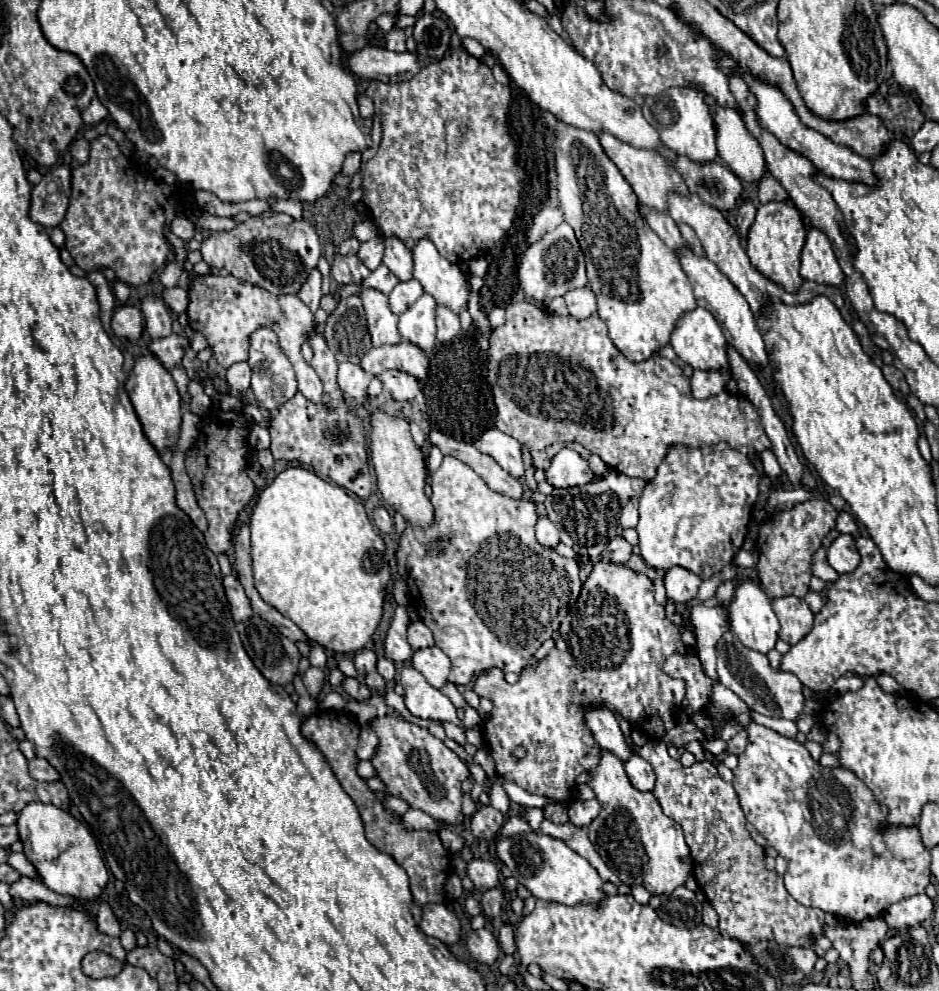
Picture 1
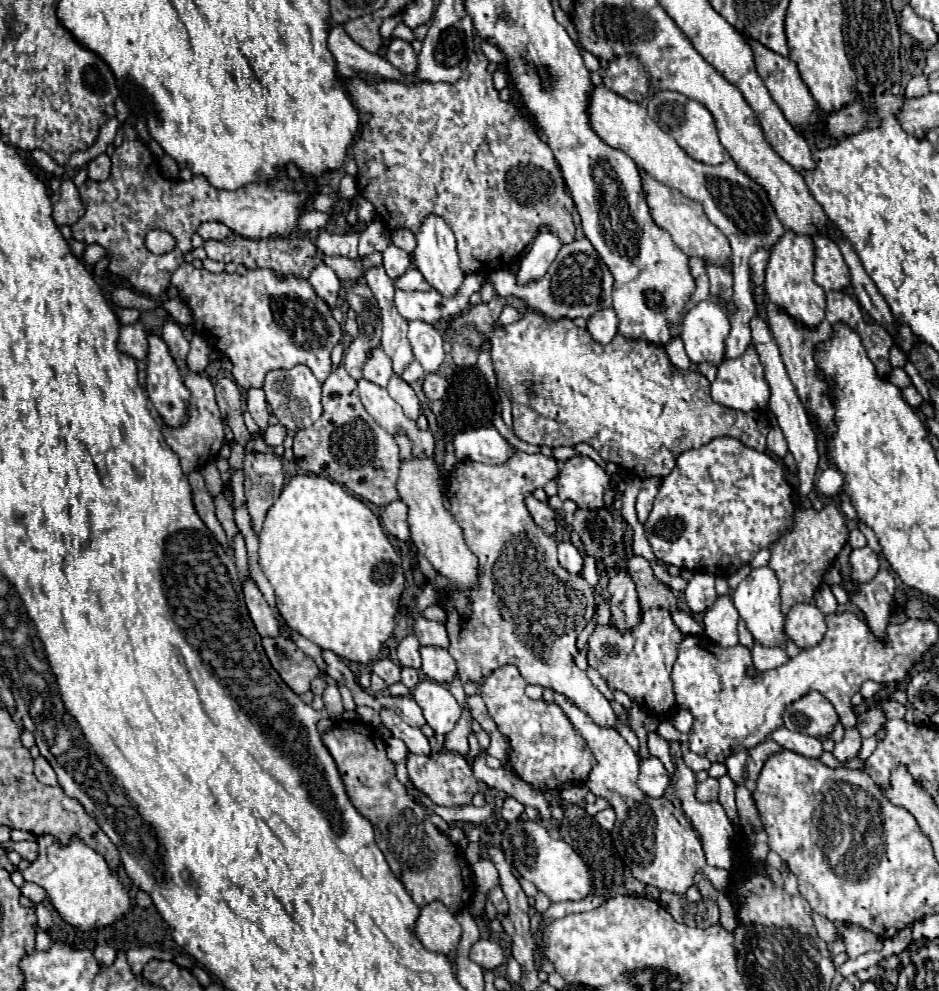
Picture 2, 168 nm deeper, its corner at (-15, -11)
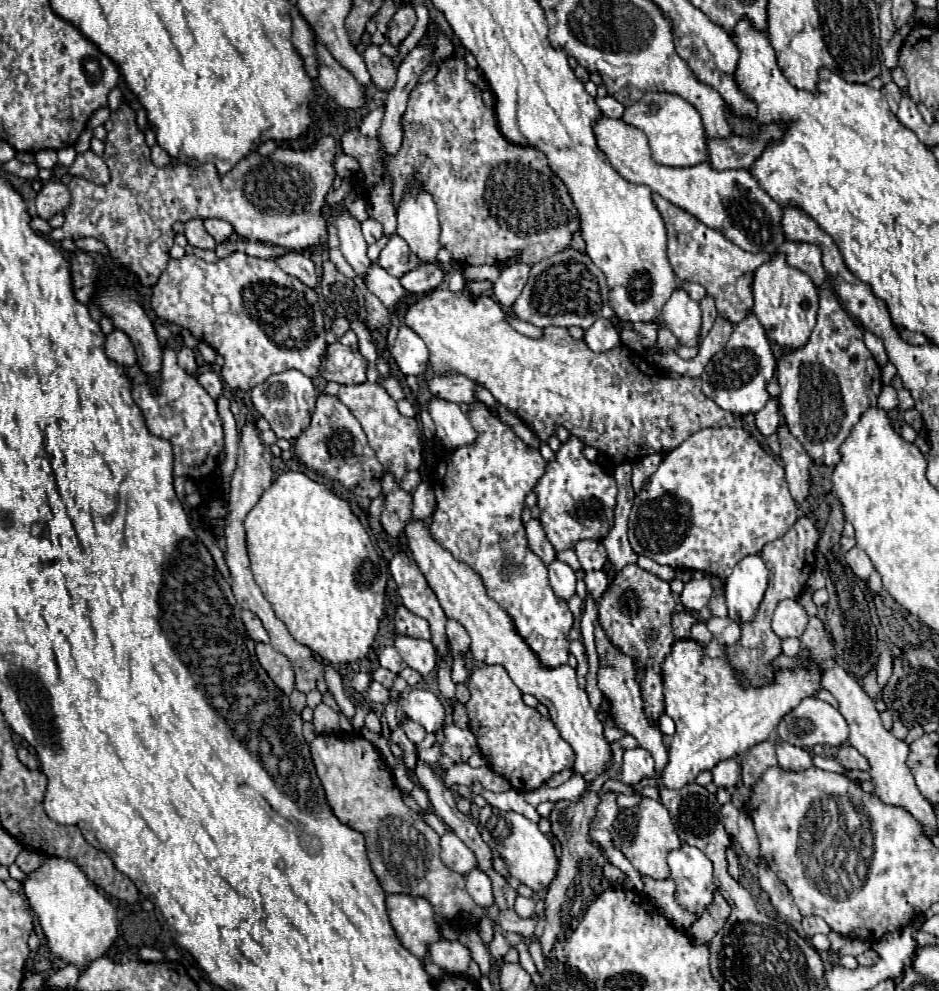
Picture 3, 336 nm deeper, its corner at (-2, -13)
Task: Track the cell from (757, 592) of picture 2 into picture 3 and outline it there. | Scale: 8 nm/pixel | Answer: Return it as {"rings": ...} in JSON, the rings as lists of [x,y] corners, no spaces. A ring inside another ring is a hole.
{"rings":[[[759,554],[745,556],[739,564],[735,564],[731,576],[725,580],[727,608],[733,622],[743,624],[755,616],[767,590],[767,578],[769,570]]]}

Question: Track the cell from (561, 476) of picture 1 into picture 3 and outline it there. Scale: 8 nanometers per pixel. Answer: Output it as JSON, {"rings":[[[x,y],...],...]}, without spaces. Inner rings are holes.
{"rings":[[[571,434],[569,440],[555,452],[555,458],[547,462],[545,474],[533,488],[541,510],[541,526],[557,552],[575,548],[575,544],[581,540],[603,540],[611,530],[617,498],[615,478],[609,476],[599,464],[589,462],[583,456],[583,448],[585,444]]]}

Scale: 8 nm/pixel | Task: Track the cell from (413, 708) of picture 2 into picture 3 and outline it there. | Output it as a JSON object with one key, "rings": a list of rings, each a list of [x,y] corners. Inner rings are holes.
{"rings":[[[409,719],[401,721],[400,728],[405,732],[409,740],[416,745],[420,744],[427,735],[427,732],[420,724],[417,724]]]}

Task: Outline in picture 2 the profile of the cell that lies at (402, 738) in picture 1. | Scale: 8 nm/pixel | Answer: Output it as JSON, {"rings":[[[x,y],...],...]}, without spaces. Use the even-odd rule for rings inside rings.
{"rings":[[[436,750],[430,756],[408,752],[406,768],[408,768],[410,782],[440,806],[446,808],[468,806],[472,804],[472,796],[478,792],[478,780],[474,778],[470,762],[460,754],[452,754],[450,750]]]}

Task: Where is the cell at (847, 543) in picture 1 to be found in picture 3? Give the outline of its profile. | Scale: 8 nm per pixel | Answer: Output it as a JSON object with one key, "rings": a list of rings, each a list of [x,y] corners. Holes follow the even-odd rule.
{"rings":[[[853,546],[853,548],[845,554],[845,560],[847,560],[847,564],[851,566],[851,570],[855,572],[855,576],[859,576],[861,580],[869,580],[871,572],[873,572],[873,564],[871,564],[869,556],[867,556],[863,550],[859,550],[857,546]]]}

